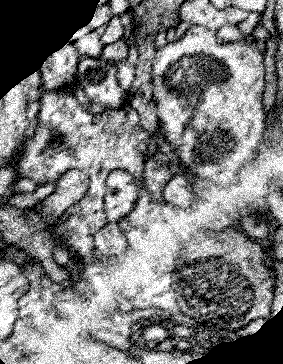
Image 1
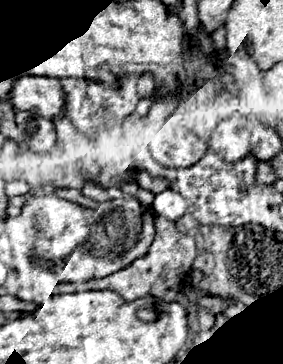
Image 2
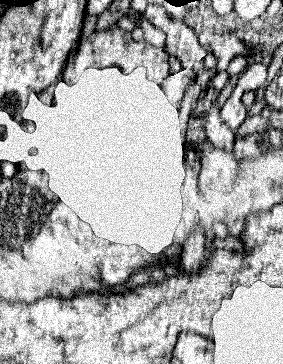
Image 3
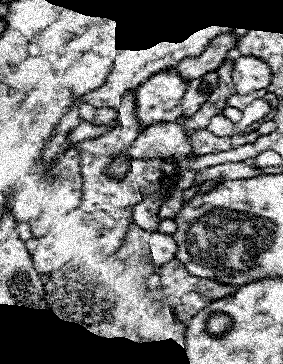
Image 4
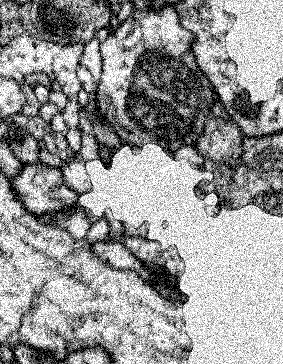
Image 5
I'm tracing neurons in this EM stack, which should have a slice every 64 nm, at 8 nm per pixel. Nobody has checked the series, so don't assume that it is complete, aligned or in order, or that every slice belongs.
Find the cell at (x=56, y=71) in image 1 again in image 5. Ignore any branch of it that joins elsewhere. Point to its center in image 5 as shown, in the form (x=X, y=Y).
(x=39, y=186)

